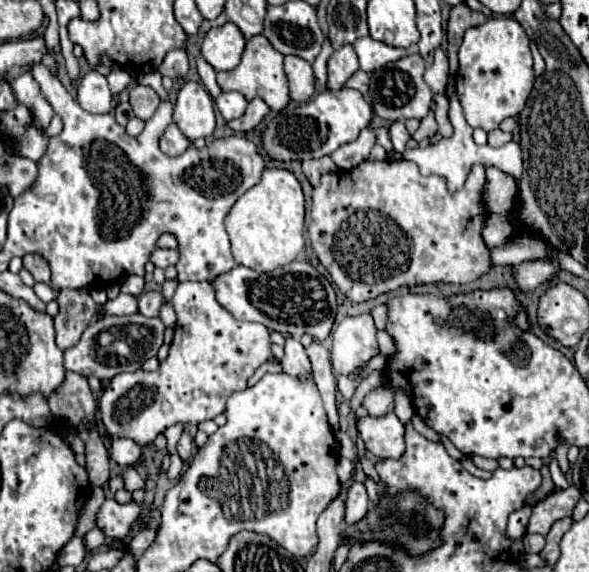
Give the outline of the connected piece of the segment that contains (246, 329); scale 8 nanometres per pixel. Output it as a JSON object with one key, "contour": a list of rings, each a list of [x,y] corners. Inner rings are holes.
{"contour":[[[182,282],[178,284],[170,304],[176,310],[178,322],[174,328],[174,340],[170,346],[168,358],[154,372],[136,370],[130,374],[114,376],[110,388],[104,390],[100,400],[100,418],[104,420],[106,432],[112,438],[132,438],[136,444],[146,446],[152,442],[162,430],[172,424],[200,424],[204,420],[212,420],[216,414],[224,412],[224,404],[228,396],[236,390],[246,388],[246,380],[256,372],[260,364],[266,360],[274,360],[270,332],[264,324],[242,322],[236,320],[218,300],[212,282]]]}

